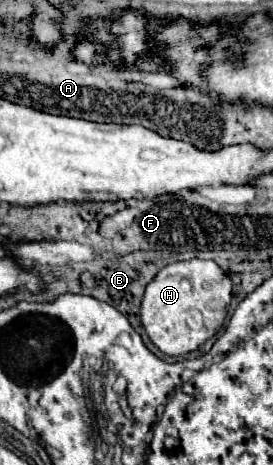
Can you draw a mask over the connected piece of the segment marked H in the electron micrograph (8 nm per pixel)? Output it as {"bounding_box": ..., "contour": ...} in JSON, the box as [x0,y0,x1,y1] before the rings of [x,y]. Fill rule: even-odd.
{"bounding_box":[141,259,231,355],"contour":[[[191,259],[163,267],[141,301],[141,321],[149,339],[167,355],[183,355],[195,351],[211,339],[225,323],[231,303],[231,279],[215,261]]]}

